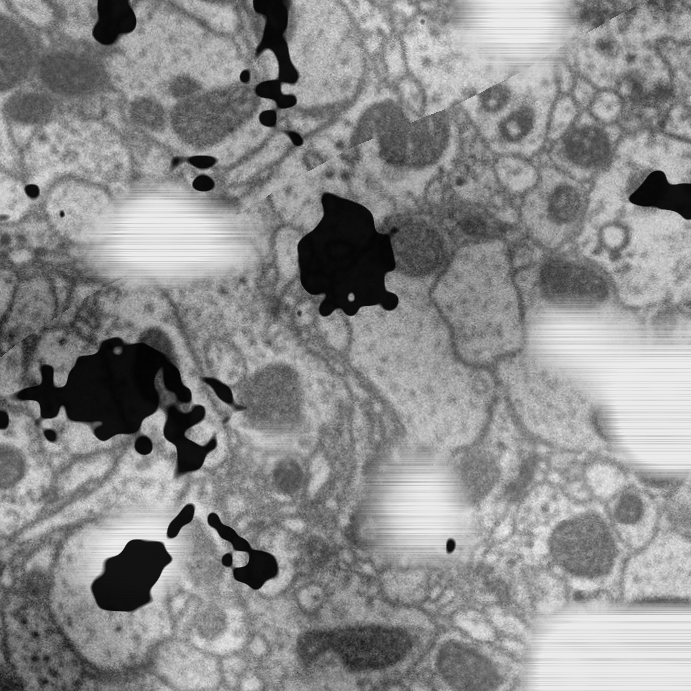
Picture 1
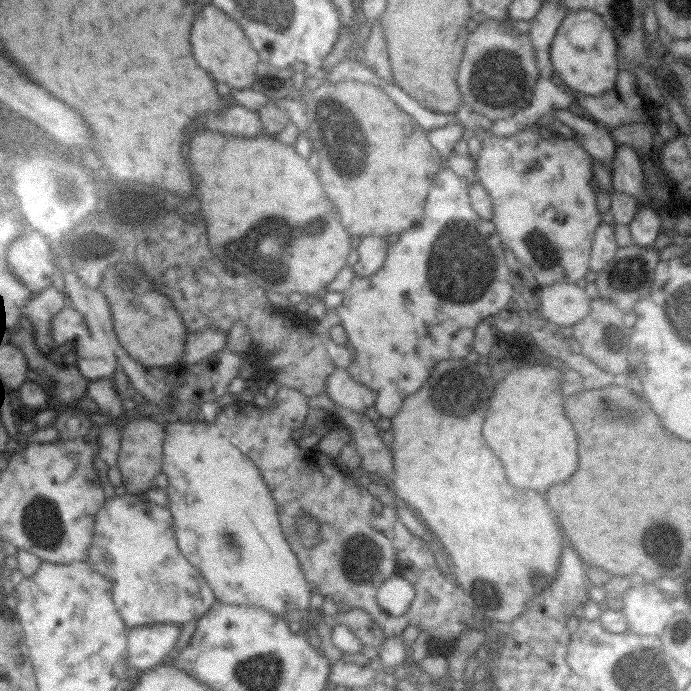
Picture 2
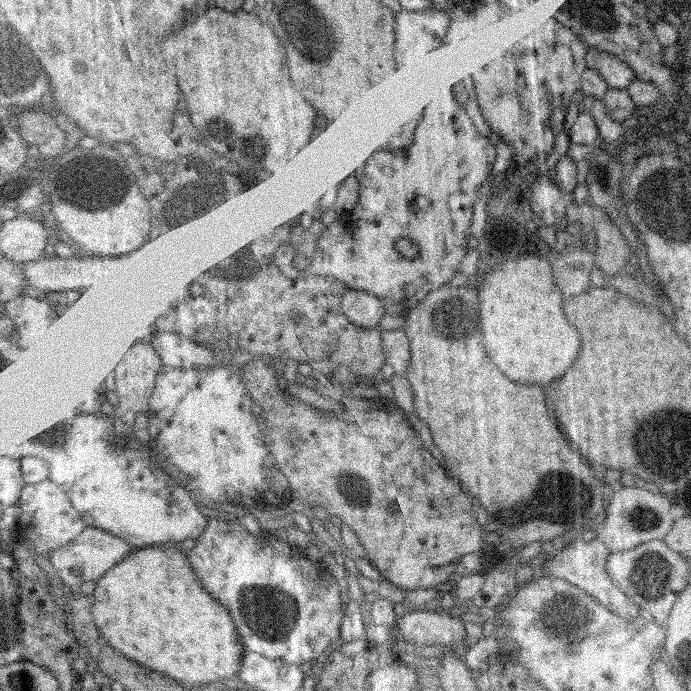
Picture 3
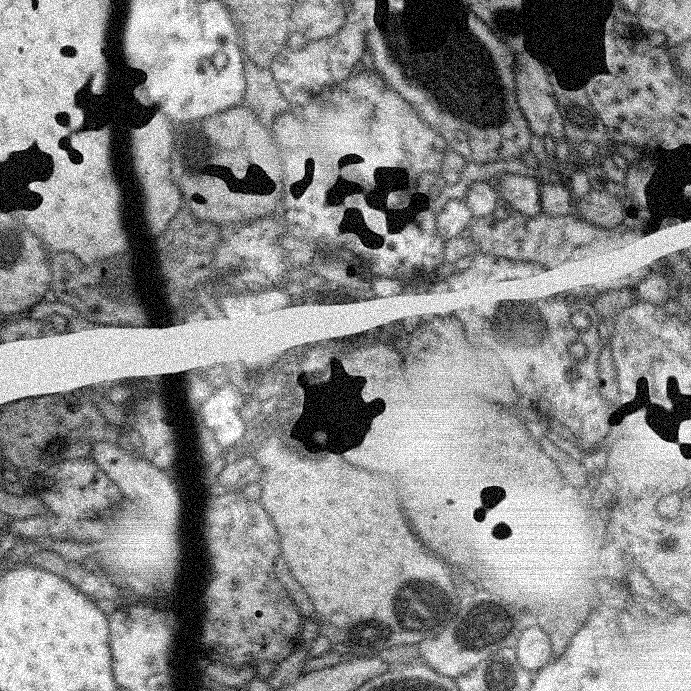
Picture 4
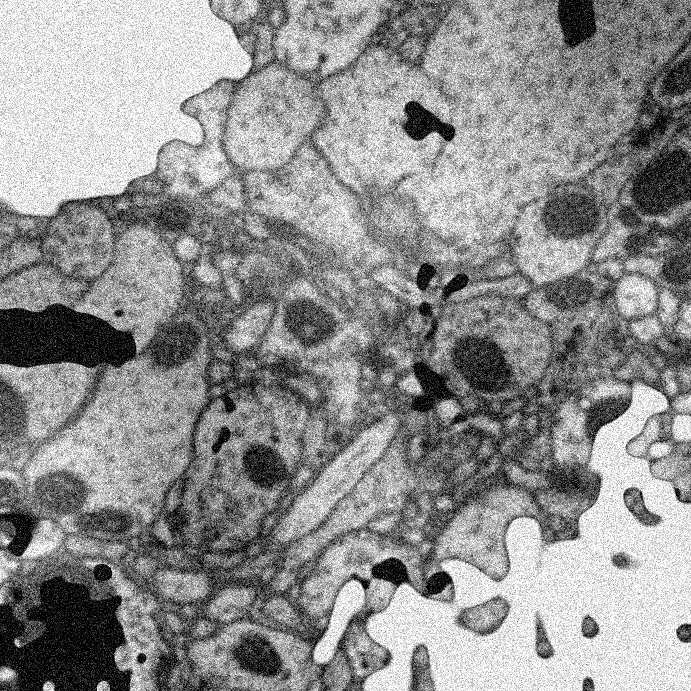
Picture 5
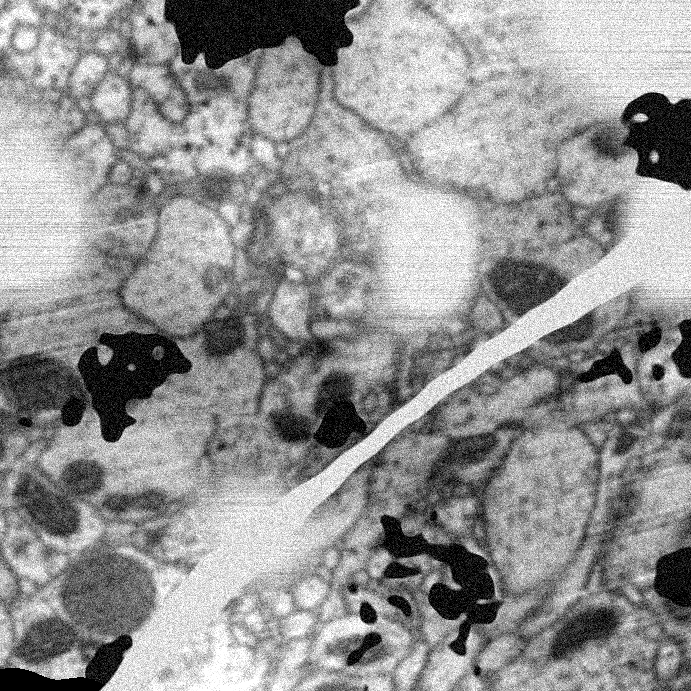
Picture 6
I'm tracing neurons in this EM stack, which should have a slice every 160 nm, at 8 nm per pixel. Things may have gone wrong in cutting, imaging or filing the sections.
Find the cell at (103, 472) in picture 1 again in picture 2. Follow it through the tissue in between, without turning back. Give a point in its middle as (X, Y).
(148, 645)

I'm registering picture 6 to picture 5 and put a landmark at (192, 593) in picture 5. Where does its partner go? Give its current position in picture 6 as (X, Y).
(266, 593)

